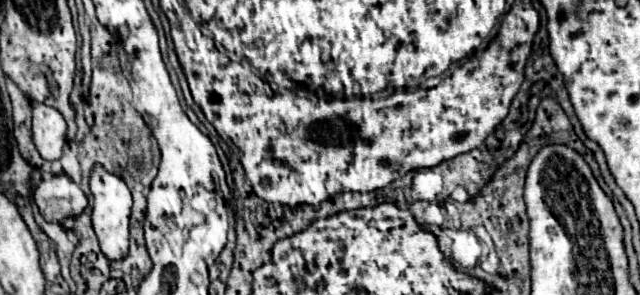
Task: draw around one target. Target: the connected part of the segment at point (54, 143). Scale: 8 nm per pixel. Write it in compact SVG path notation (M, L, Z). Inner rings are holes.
M32 103L34 143L44 159L60 159L66 145L66 129L66 121L58 109L44 103Z

